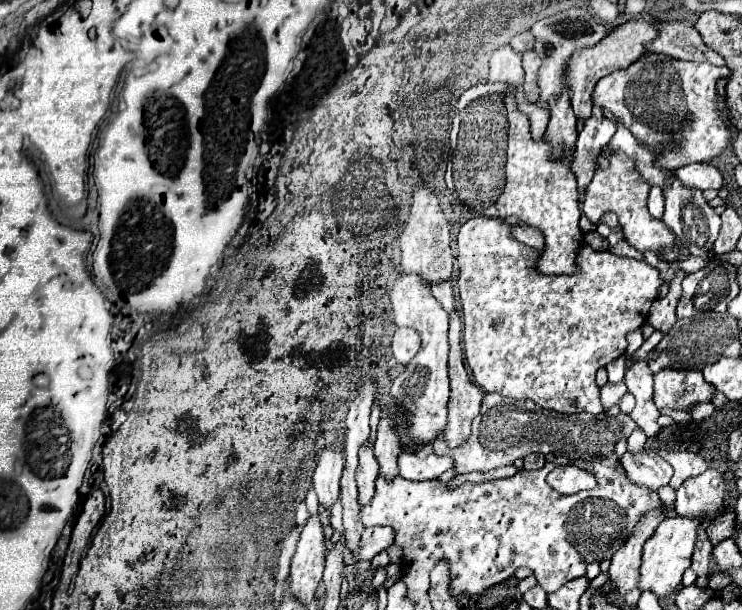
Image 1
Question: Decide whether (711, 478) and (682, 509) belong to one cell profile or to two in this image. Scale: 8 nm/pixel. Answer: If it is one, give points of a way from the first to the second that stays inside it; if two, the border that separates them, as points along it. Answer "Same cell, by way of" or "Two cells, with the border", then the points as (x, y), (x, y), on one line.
Same cell, by way of (704, 483), (700, 501)

